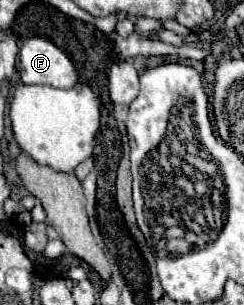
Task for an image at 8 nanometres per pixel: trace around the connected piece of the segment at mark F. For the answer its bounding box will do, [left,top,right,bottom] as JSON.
[19,37,77,89]

